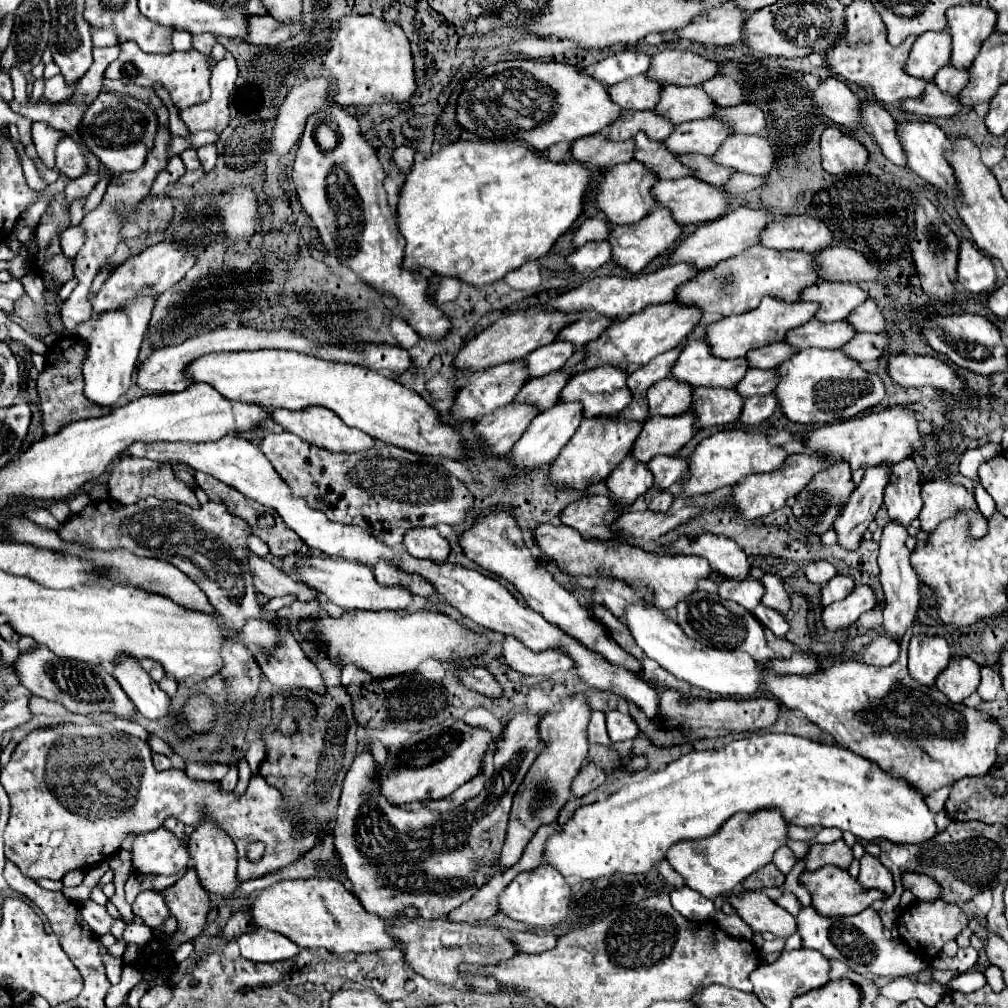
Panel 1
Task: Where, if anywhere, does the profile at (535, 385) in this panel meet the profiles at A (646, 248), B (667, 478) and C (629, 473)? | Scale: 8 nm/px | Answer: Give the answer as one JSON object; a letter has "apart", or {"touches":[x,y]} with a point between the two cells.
{"A":"apart","B":"apart","C":"apart"}

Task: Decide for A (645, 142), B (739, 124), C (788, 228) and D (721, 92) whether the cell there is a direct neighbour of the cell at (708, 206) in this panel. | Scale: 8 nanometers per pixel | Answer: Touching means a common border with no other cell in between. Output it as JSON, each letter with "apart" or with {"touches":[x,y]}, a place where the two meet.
{"A":{"touches":[676,178]},"B":"apart","C":"apart","D":"apart"}

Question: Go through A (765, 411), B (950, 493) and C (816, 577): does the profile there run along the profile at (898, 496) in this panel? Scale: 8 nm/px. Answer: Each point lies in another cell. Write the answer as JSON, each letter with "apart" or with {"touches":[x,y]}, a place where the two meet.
{"A":"apart","B":{"touches":[921,500]},"C":"apart"}

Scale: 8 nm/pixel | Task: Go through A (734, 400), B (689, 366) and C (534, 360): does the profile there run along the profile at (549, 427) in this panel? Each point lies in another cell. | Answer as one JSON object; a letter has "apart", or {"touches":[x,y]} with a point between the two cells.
{"A":"apart","B":"apart","C":"apart"}

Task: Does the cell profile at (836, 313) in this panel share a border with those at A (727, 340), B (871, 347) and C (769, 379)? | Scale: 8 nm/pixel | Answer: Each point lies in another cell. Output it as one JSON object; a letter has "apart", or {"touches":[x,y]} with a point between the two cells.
{"A":{"touches":[813,301]},"B":"apart","C":"apart"}

